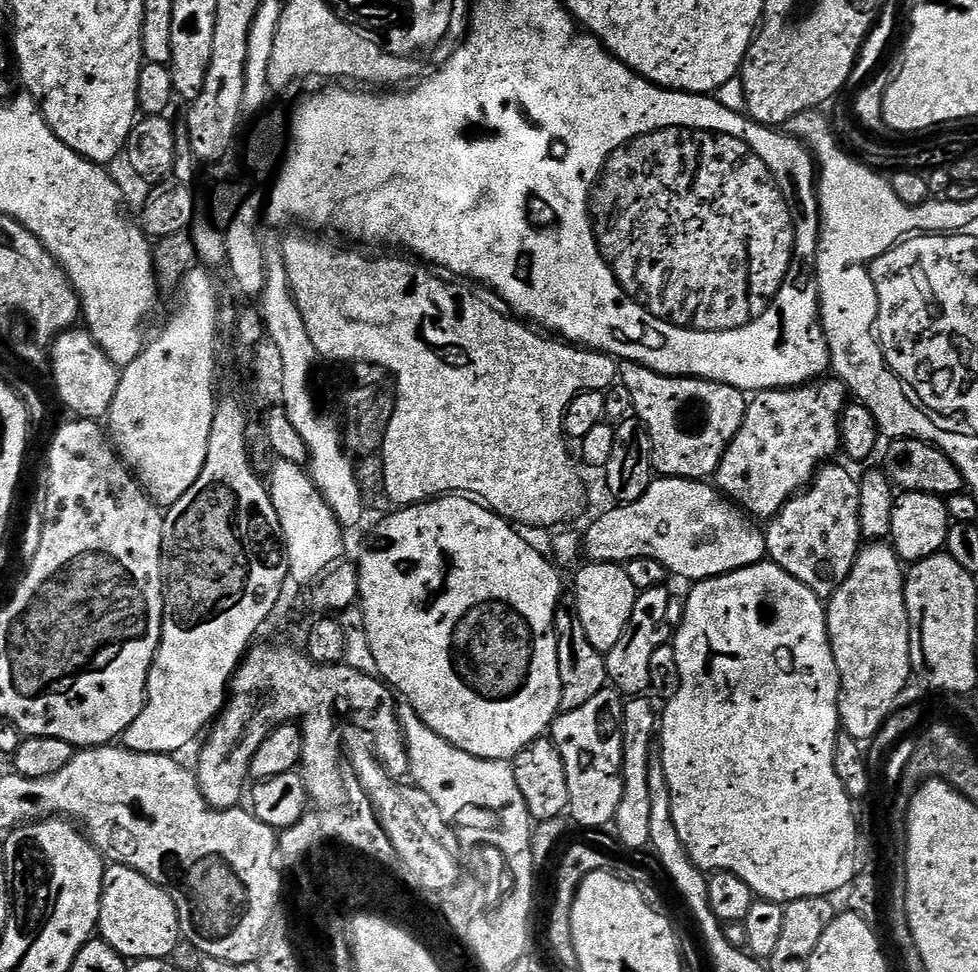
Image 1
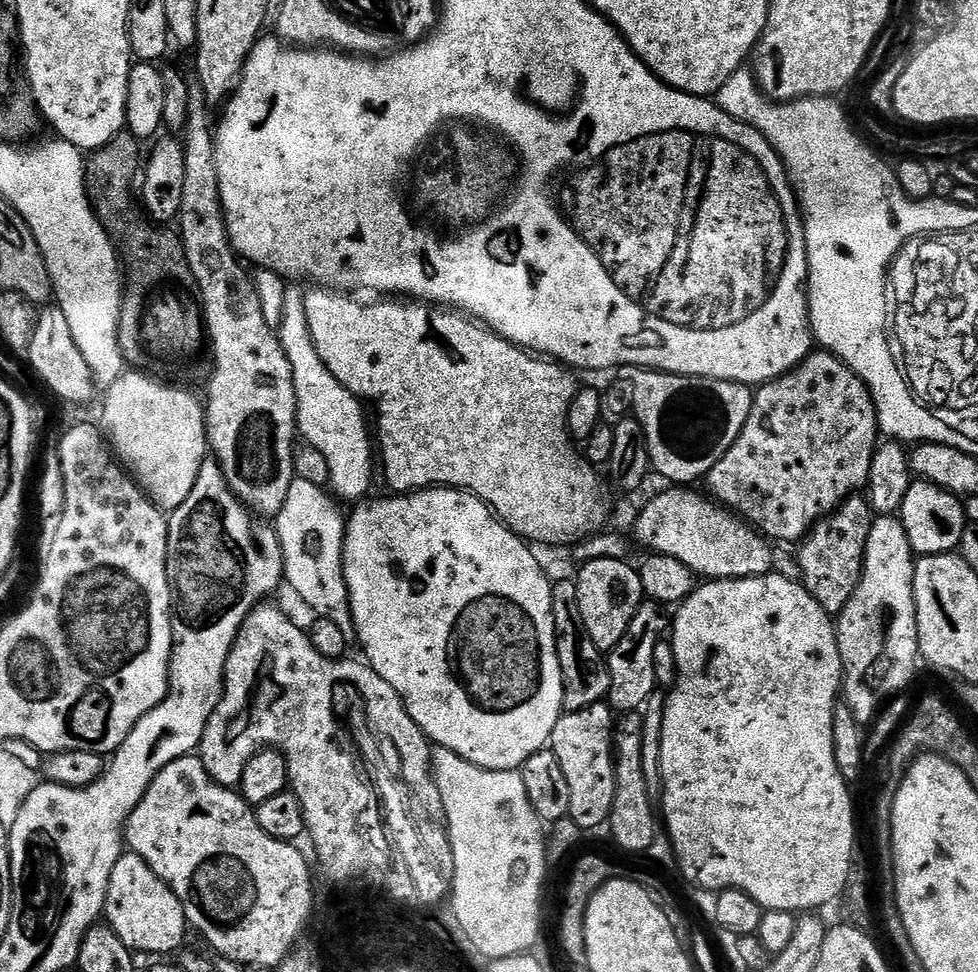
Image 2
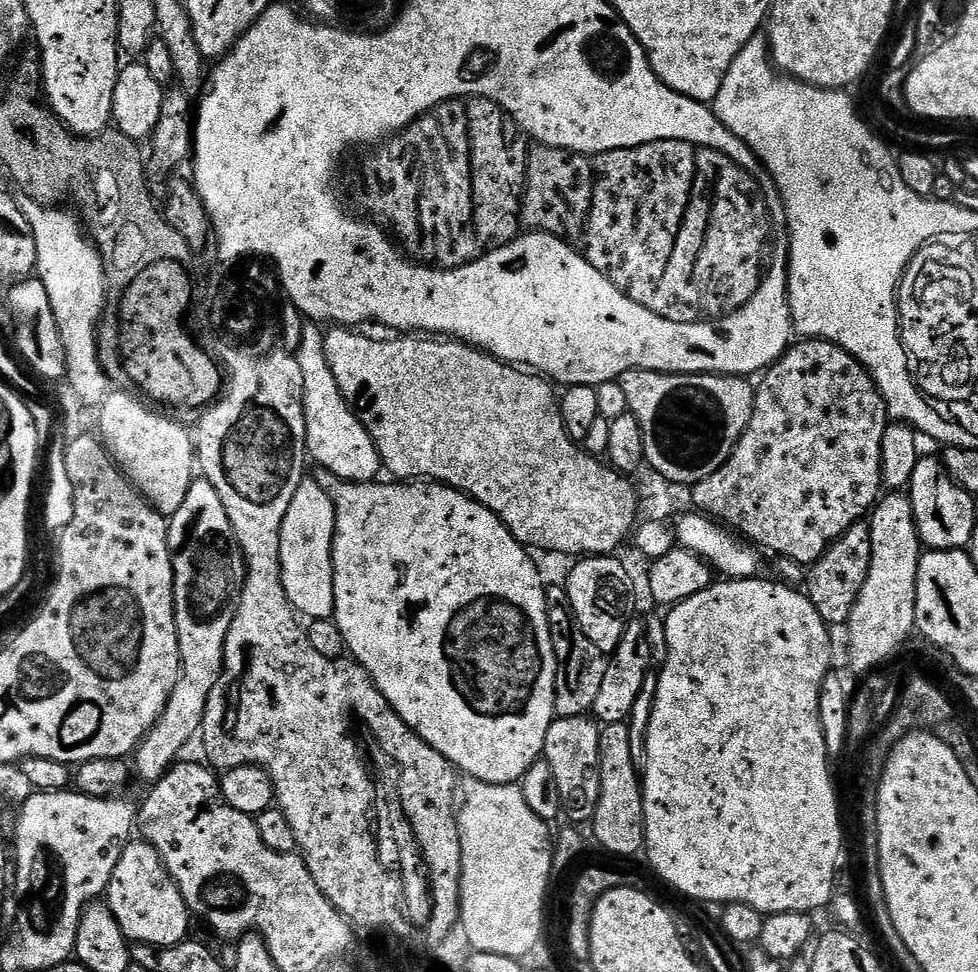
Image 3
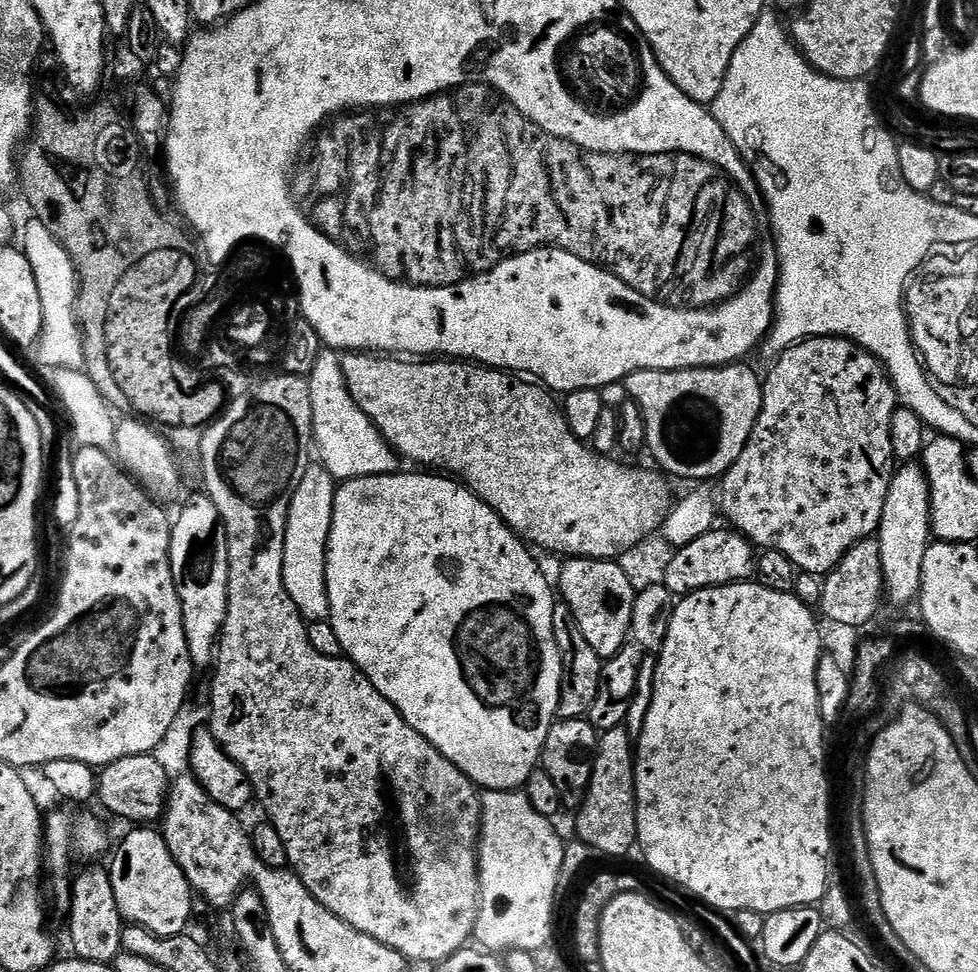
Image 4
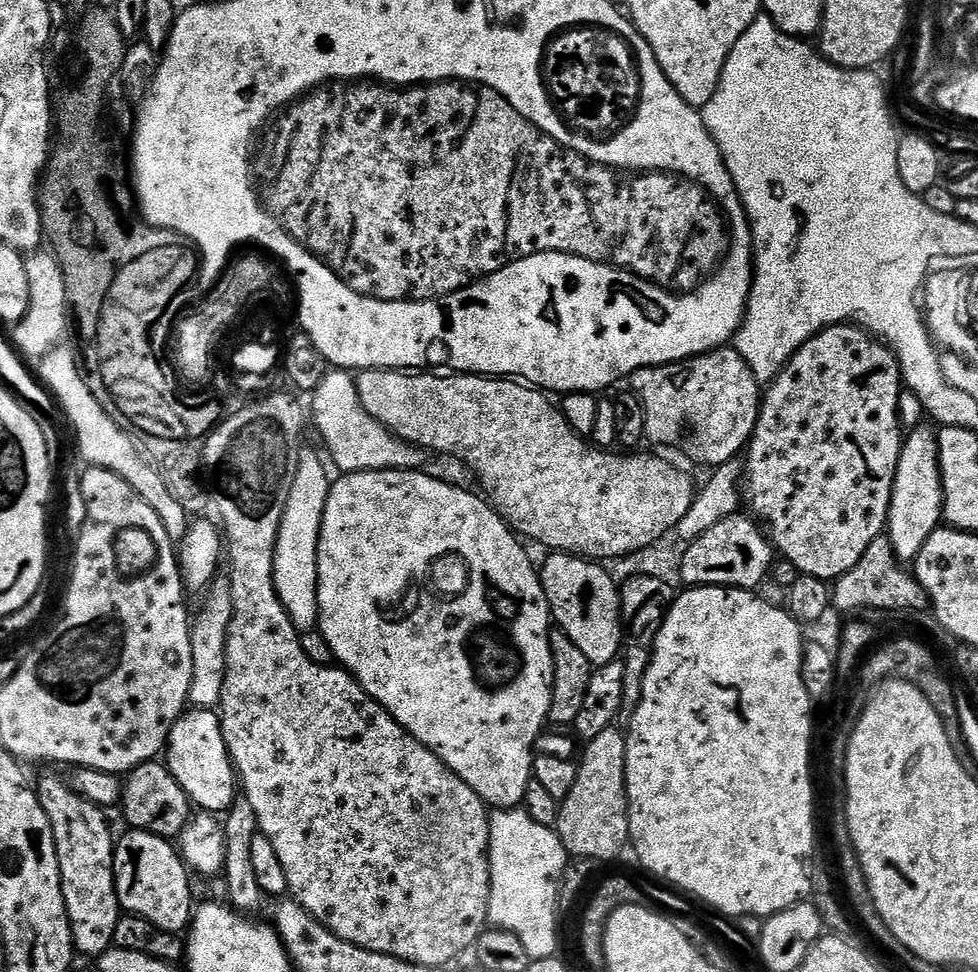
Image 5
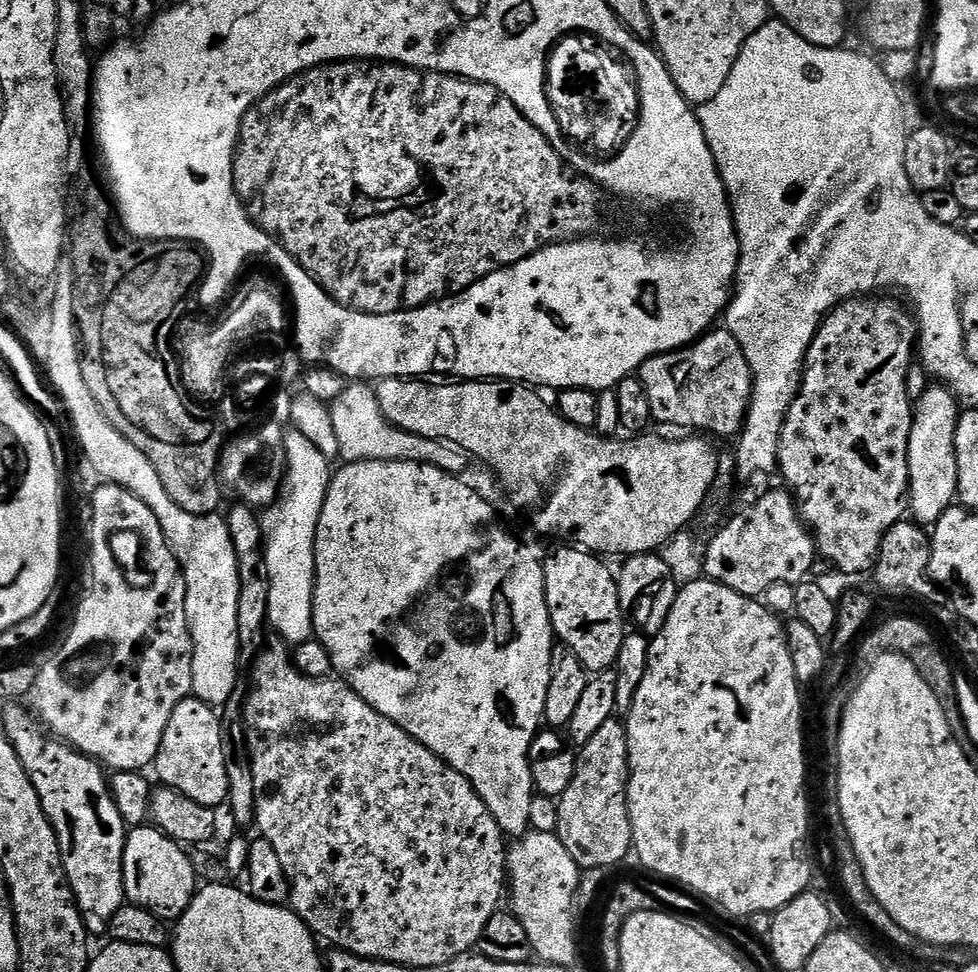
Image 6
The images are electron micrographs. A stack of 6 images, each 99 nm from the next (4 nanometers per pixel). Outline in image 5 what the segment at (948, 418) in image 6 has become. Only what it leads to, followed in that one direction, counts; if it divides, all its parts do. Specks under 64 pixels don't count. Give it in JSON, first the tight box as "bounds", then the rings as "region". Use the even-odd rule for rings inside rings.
{"bounds":[886,426,944,562],"region":[[[921,426],[907,433],[903,441],[896,481],[892,487],[892,501],[888,511],[886,534],[892,539],[896,557],[901,562],[915,561],[926,546],[930,534],[941,527],[944,515],[944,487],[940,481],[940,441],[935,431]]]}

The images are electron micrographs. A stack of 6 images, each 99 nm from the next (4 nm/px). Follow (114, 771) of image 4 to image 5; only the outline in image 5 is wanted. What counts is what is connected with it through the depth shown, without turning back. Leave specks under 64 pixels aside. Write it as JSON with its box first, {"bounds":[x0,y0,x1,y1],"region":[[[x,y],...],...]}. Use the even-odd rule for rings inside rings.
{"bounds":[122,763,194,842],"region":[[[163,763],[139,764],[127,773],[123,781],[122,809],[128,819],[127,827],[138,832],[149,832],[169,842],[184,833],[184,827],[194,815],[192,799],[178,786],[172,771]]]}

